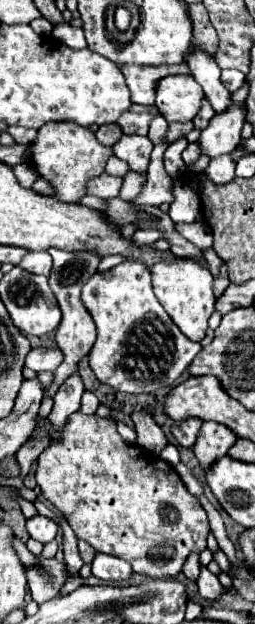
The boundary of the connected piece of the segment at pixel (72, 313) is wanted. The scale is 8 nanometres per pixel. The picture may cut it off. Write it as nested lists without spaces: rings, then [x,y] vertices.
[[[50,248],[48,254],[54,260],[54,268],[50,272],[50,288],[54,290],[54,296],[62,310],[62,322],[56,330],[56,342],[60,346],[60,350],[64,352],[64,362],[54,372],[54,384],[46,390],[46,396],[54,396],[58,386],[76,370],[80,358],[90,352],[90,348],[96,340],[94,320],[90,318],[90,312],[86,310],[86,306],[82,306],[80,292],[82,292],[84,282],[88,282],[88,278],[98,272],[98,264],[100,264],[102,256],[98,256],[94,252],[64,252],[64,250],[54,250],[54,248]]]

